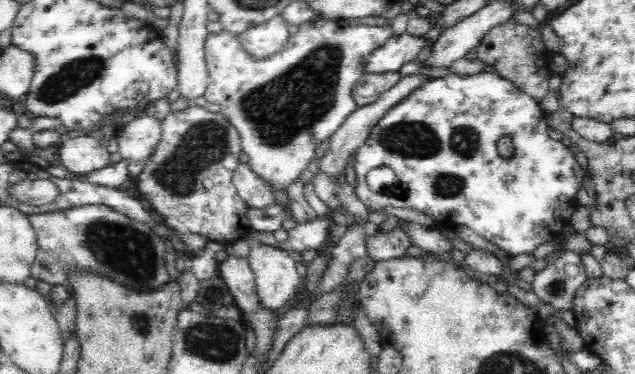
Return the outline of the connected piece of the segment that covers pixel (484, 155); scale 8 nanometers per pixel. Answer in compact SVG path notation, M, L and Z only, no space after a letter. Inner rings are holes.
M450 70L449 74L439 78L429 78L422 85L413 89L403 100L398 101L393 108L390 108L382 117L381 120L371 129L368 134L367 140L361 146L356 148L355 152L355 172L357 173L357 185L355 187L355 195L369 208L370 211L383 212L385 206L394 206L395 208L411 208L417 212L423 212L427 216L431 216L438 222L443 222L446 226L454 227L456 225L467 226L480 234L490 242L504 250L512 258L519 256L519 254L531 254L541 244L555 240L560 236L564 228L570 224L571 216L579 206L577 202L577 191L583 186L583 178L585 172L583 168L577 163L574 153L569 150L559 139L553 139L549 136L548 124L546 115L541 111L539 102L535 97L523 92L513 81L505 79L497 74L491 72L474 73L473 76L468 74L458 74ZM501 136L509 136L513 142L514 152L509 158L502 157L497 153L496 142ZM380 166L387 166L394 171L398 179L396 190L388 195L379 195L376 192L369 190L366 178L367 174L373 168L381 168Z

